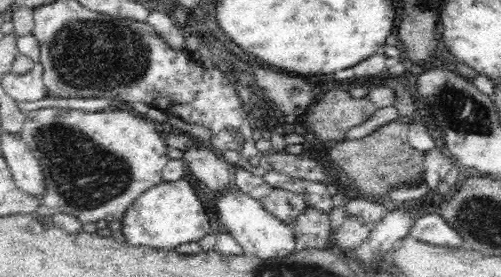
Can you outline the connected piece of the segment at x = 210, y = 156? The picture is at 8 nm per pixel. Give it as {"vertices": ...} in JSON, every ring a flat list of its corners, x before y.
{"vertices":[[196,145,192,150,184,151,182,159,194,176,197,176,208,188,219,193,226,187,233,186,232,171,234,167,213,147,204,145,201,148]]}

